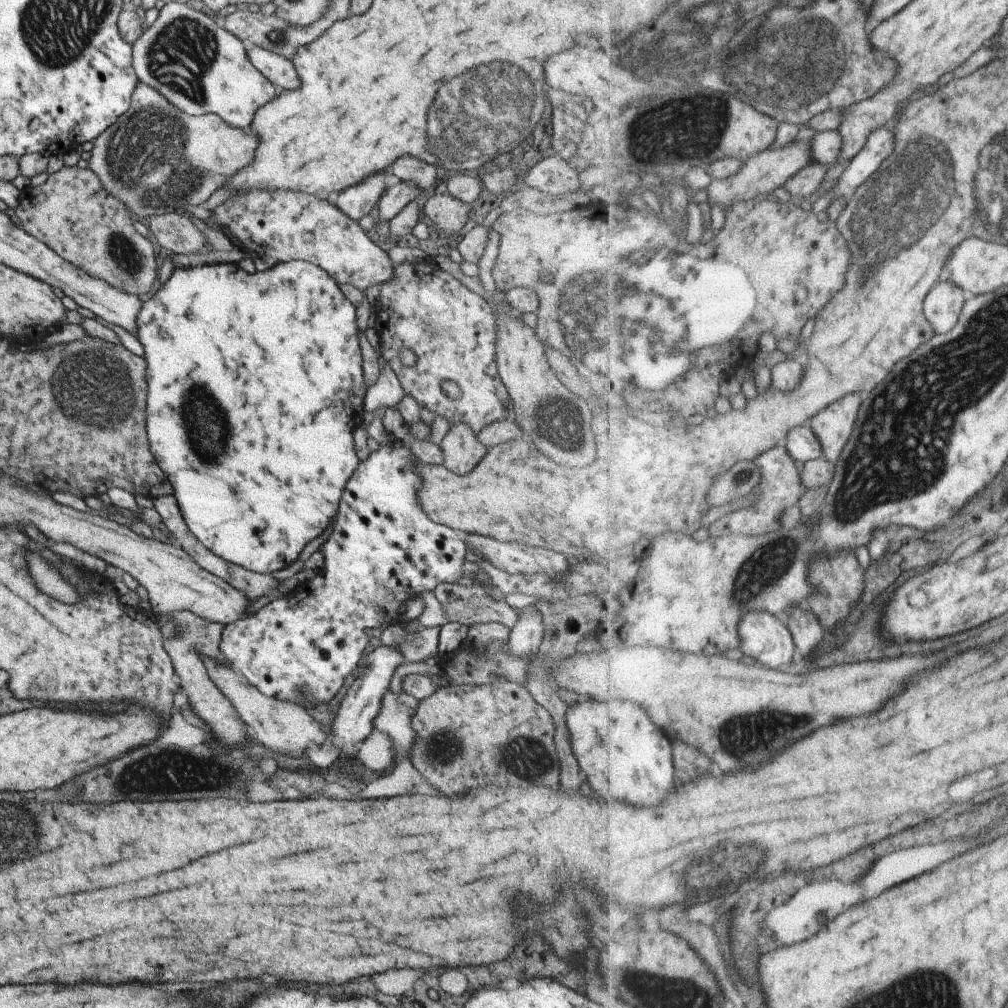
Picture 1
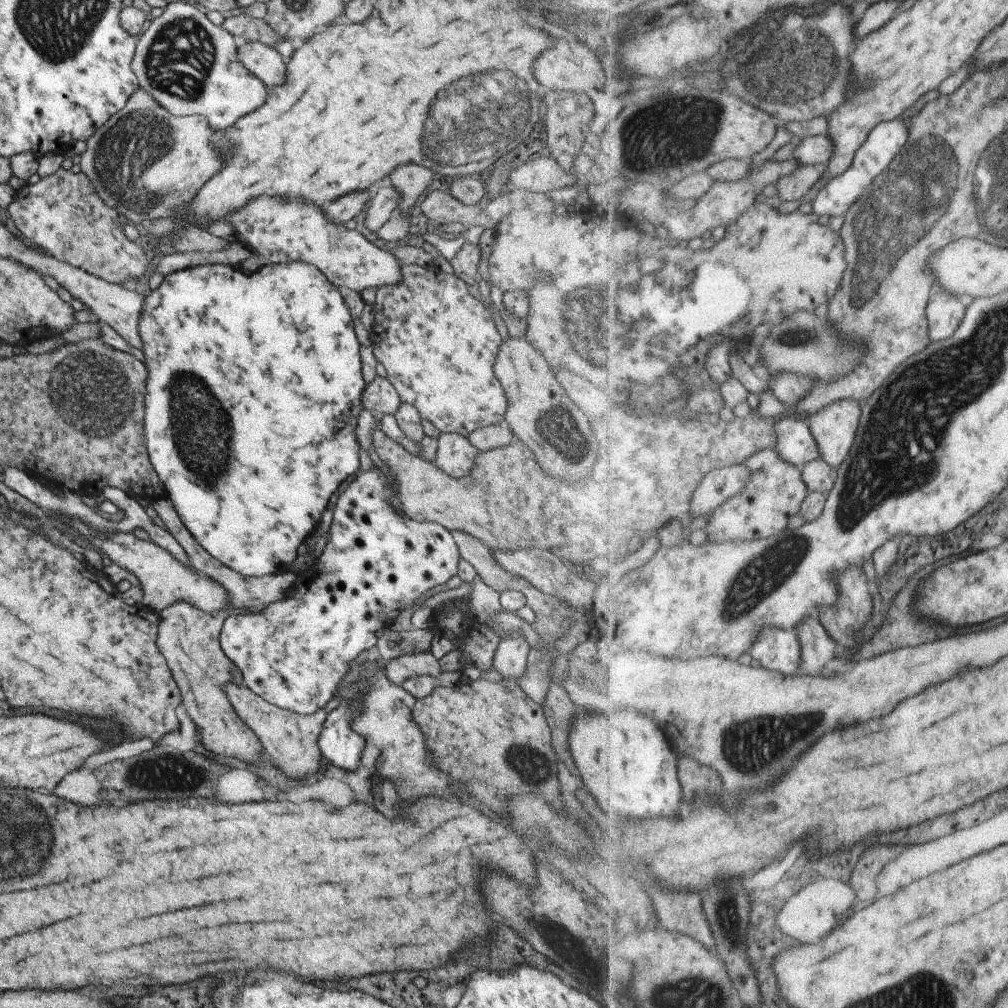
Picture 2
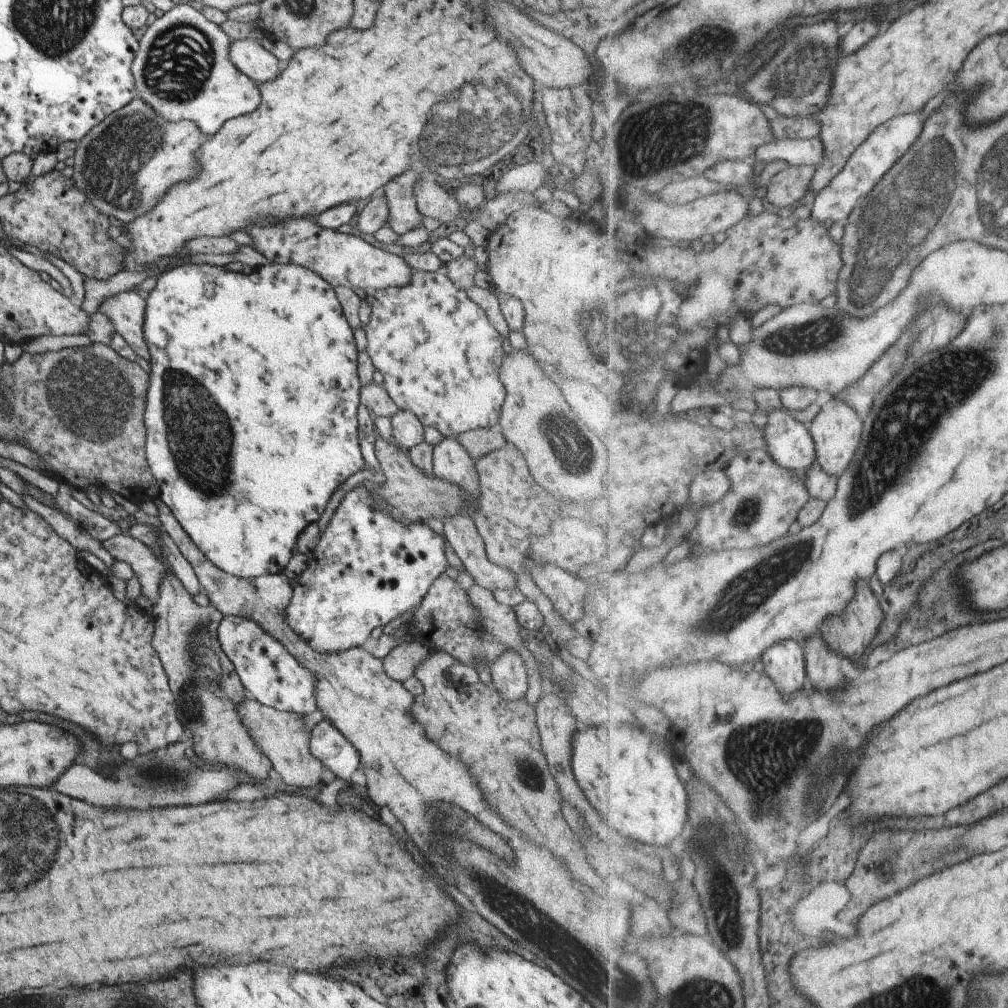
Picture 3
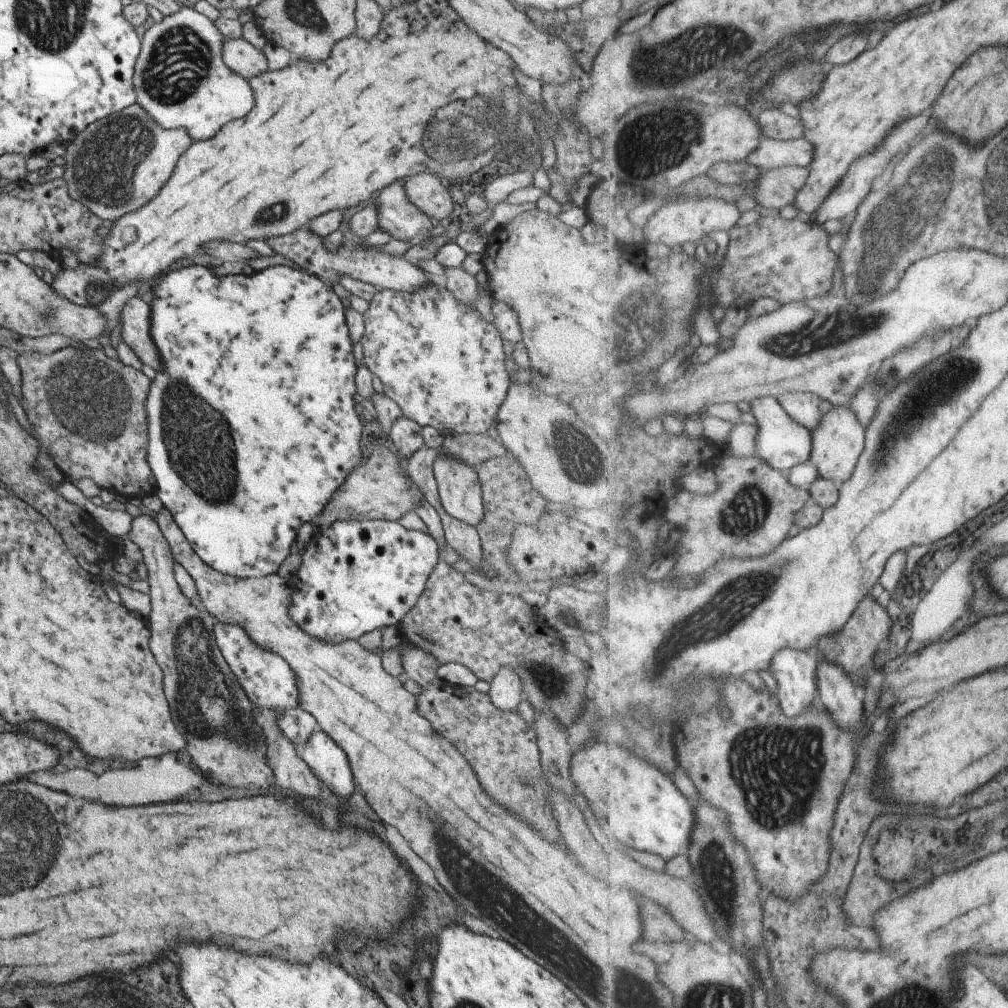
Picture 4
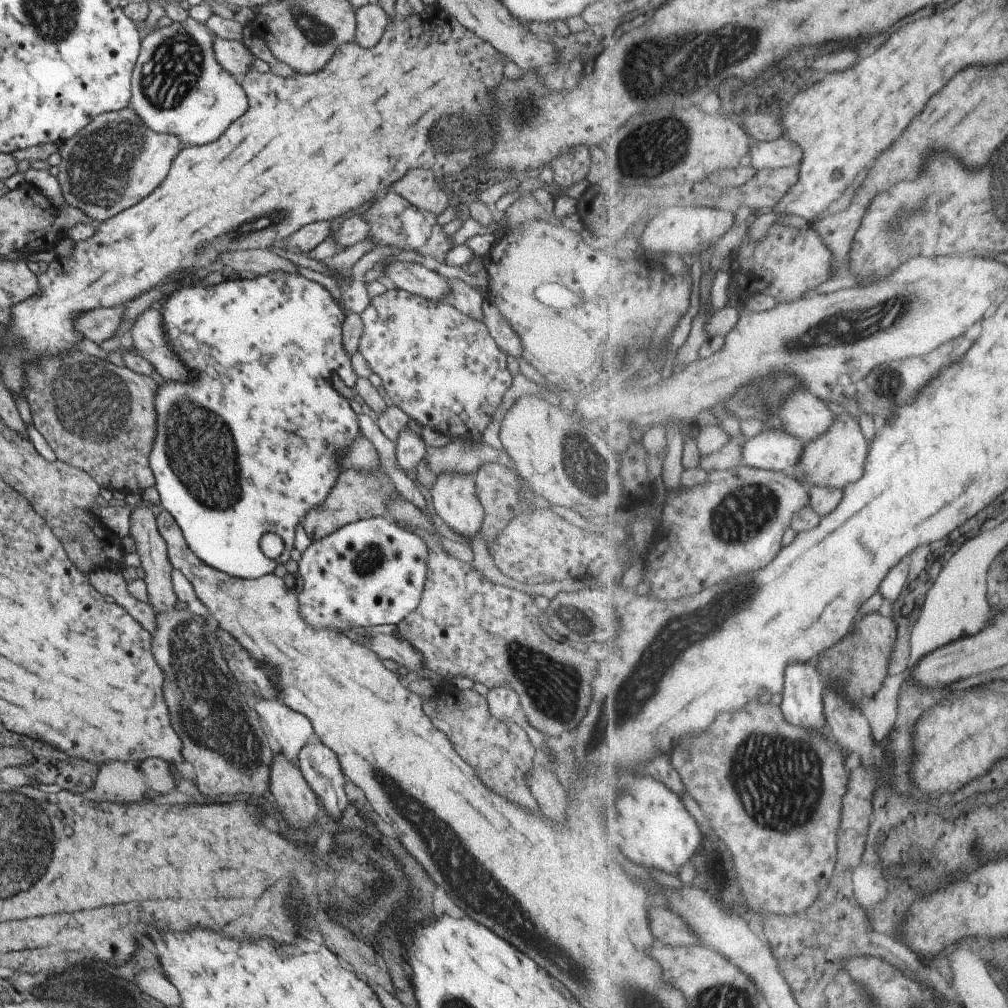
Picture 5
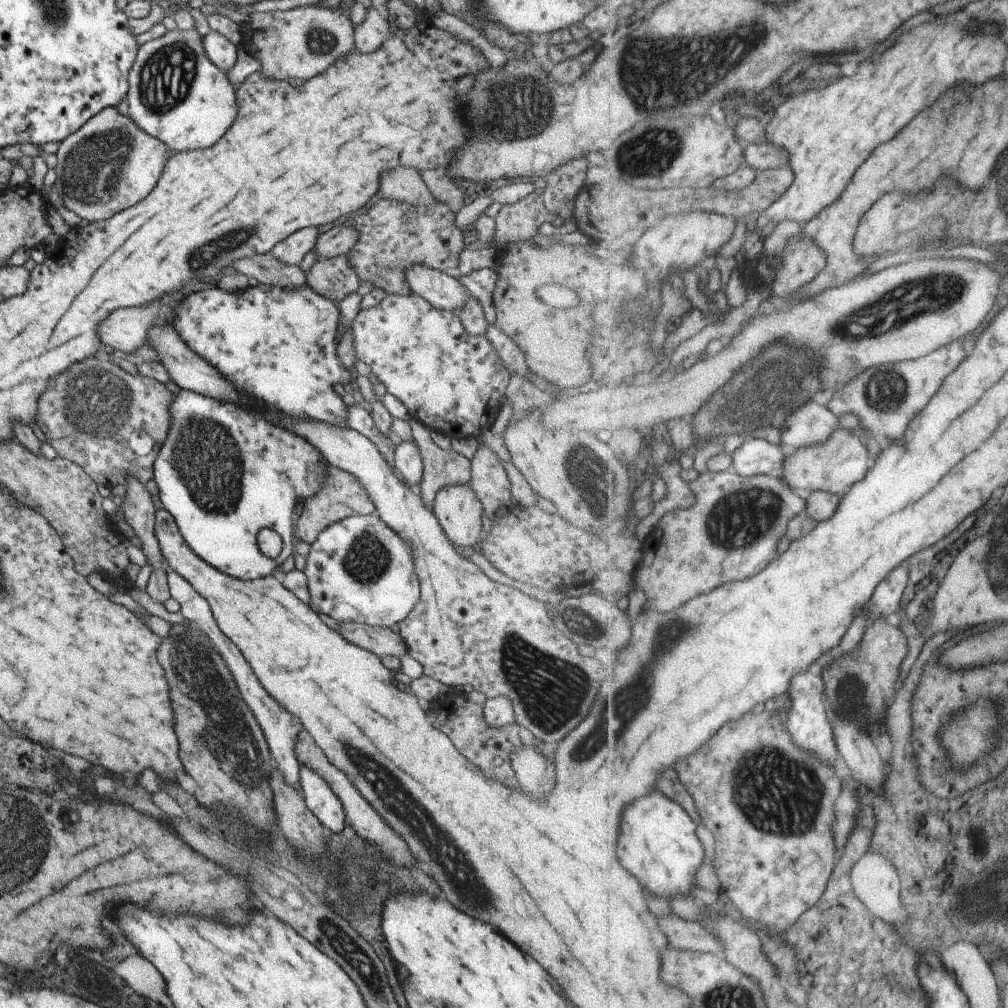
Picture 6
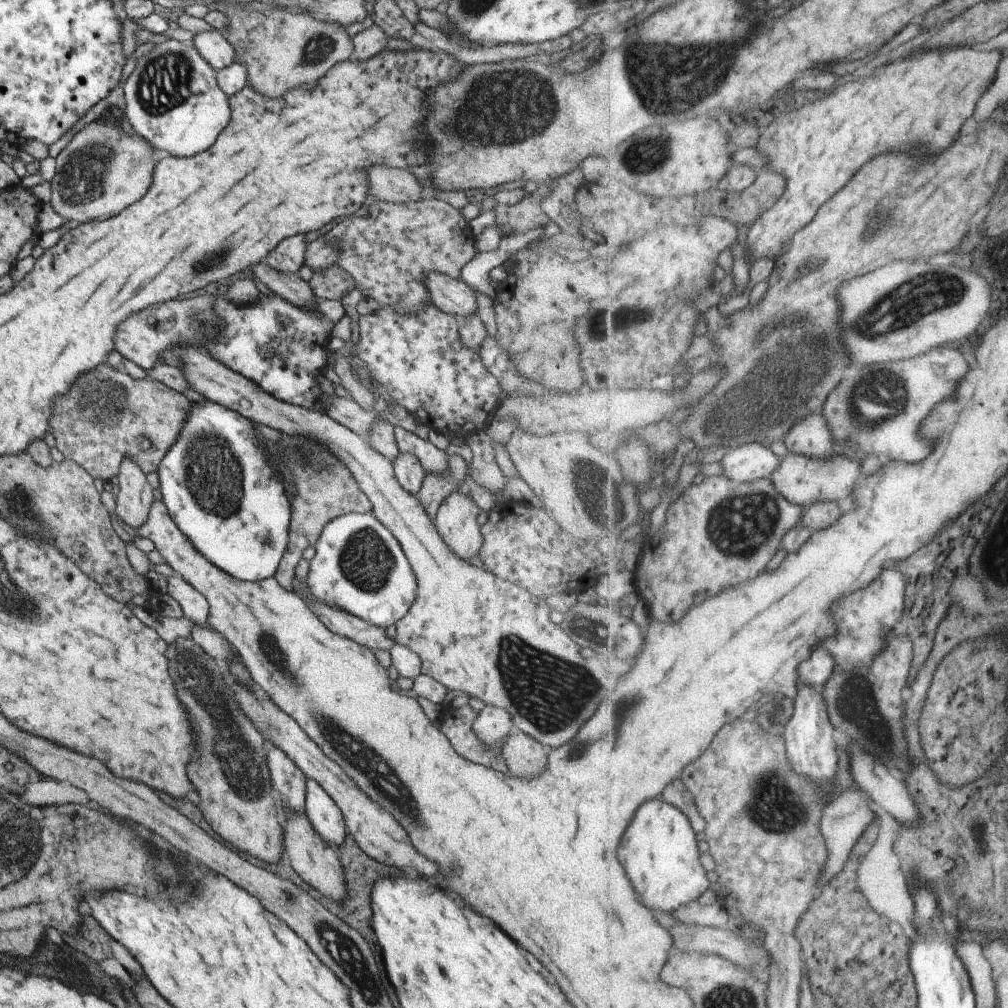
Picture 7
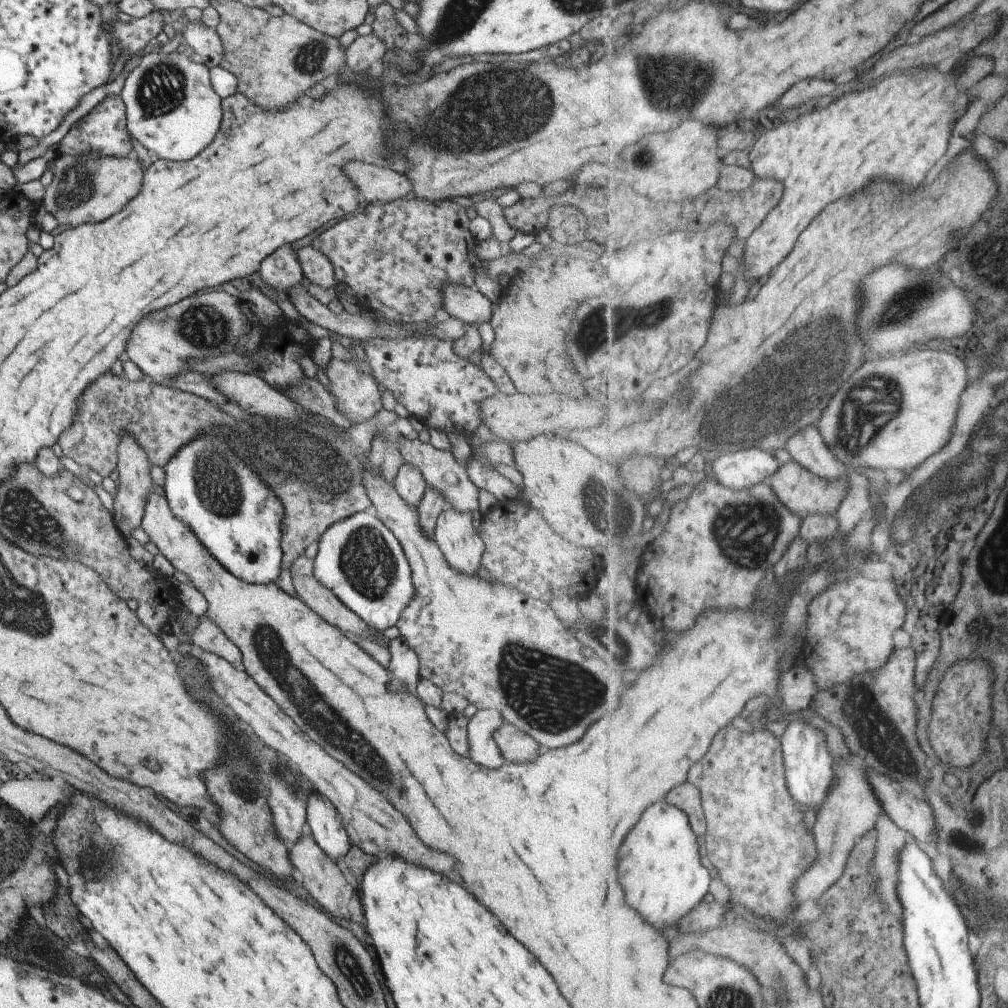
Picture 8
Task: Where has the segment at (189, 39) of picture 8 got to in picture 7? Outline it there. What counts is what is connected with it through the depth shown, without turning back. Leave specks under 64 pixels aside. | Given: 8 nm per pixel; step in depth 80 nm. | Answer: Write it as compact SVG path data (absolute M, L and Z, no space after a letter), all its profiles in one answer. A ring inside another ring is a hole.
M217 29L197 33L191 43L215 71L229 66L234 60L234 48Z

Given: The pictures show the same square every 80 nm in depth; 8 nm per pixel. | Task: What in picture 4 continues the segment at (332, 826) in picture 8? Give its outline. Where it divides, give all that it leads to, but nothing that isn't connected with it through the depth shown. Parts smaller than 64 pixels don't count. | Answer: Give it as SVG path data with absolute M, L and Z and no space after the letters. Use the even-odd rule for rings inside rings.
M321 729L312 732L301 747L299 756L316 774L318 781L327 785L335 798L349 798L353 778L343 750L337 748Z

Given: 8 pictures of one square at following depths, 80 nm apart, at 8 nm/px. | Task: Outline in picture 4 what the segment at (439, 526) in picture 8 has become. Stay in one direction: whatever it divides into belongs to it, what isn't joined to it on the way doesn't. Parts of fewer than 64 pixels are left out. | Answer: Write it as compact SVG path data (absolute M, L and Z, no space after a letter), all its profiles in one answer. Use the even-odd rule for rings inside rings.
M439 448L432 464L432 473L443 510L458 521L477 527L478 522L484 516L484 510L482 509L482 492L476 469L460 461L457 457L444 453Z

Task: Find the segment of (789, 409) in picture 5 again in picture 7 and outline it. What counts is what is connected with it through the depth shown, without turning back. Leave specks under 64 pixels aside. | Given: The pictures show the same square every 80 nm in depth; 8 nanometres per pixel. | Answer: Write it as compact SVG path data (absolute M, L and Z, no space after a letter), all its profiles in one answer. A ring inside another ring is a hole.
M821 409L797 421L784 438L789 452L810 457L830 457L836 442L834 430Z

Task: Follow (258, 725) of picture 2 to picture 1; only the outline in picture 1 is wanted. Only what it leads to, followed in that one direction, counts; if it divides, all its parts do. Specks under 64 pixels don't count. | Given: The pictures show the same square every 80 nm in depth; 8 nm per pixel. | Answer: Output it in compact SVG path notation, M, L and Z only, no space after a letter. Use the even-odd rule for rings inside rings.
M201 655L200 659L205 665L209 680L233 705L236 716L240 718L240 721L249 730L249 735L256 742L263 744L265 748L289 754L291 757L301 757L307 743L320 745L329 738L326 732L320 727L320 724L301 705L293 701L261 694L259 689L251 686L228 663L220 663L205 655Z

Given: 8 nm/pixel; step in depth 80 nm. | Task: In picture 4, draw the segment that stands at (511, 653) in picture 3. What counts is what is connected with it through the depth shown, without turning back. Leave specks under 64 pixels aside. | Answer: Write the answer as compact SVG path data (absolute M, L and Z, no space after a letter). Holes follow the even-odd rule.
M501 665L490 680L487 694L500 711L511 711L523 697L521 679L507 665Z

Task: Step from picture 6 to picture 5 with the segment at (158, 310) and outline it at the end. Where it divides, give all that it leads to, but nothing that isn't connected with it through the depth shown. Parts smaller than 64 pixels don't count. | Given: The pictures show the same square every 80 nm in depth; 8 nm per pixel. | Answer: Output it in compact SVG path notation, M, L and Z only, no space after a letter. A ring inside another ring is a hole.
M97 308L91 312L83 312L75 322L75 330L85 336L87 340L99 344L101 340L111 338L113 330L117 328L117 322L121 318L123 308Z

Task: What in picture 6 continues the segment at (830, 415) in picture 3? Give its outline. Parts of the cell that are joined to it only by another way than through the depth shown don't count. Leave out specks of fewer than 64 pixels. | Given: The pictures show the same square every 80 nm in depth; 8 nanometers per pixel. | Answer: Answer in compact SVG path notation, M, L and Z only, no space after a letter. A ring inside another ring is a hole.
M837 428L824 442L789 452L784 464L783 477L793 488L803 495L817 491L829 491L843 497L848 490L863 480L871 468L869 450L859 432L854 429Z

